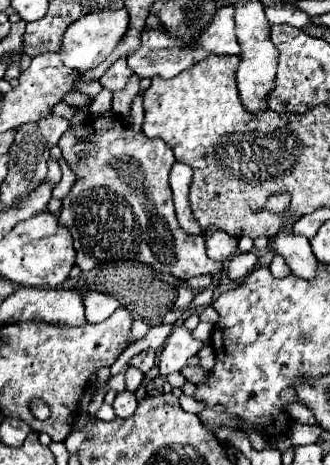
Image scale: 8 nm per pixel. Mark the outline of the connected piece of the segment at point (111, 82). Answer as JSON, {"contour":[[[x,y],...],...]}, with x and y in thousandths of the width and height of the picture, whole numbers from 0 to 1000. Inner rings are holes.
{"contour":[[[355,127],[300,170],[312,187],[324,187],[330,196],[367,196],[385,183],[385,170],[403,161],[403,153],[385,144],[379,127]]]}

